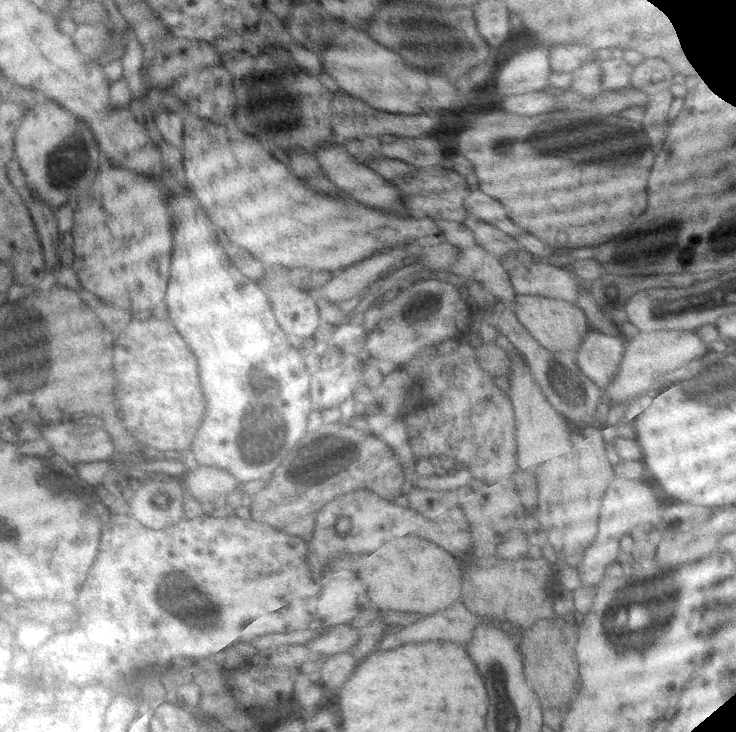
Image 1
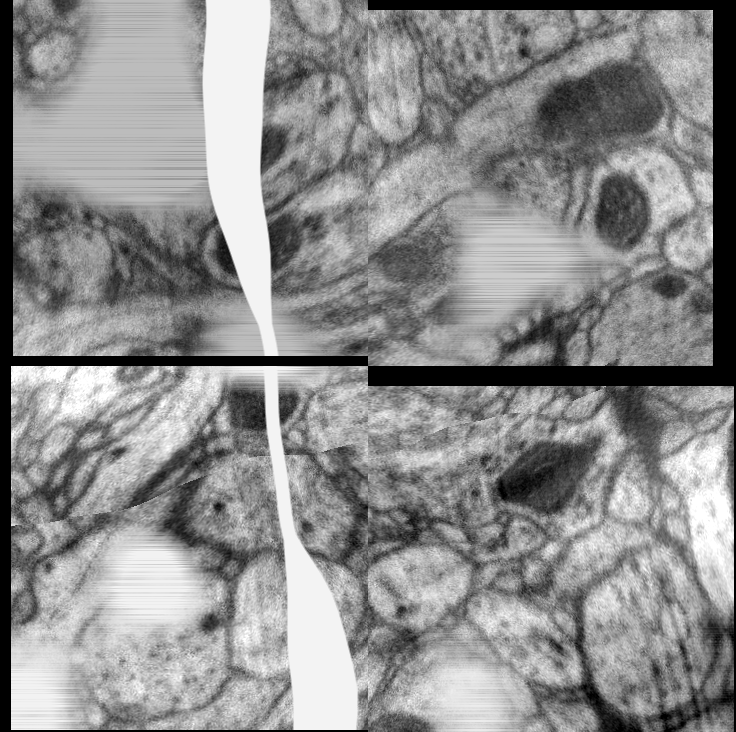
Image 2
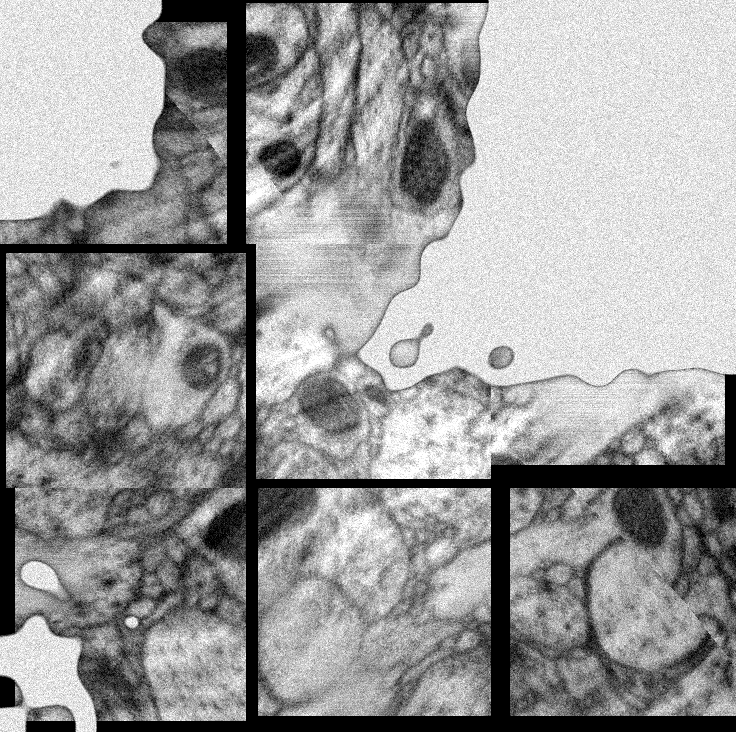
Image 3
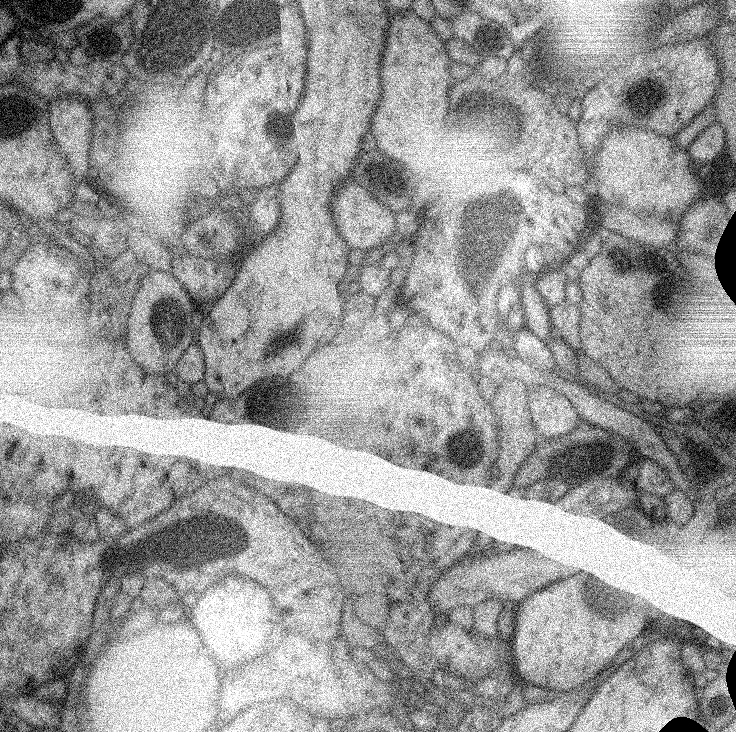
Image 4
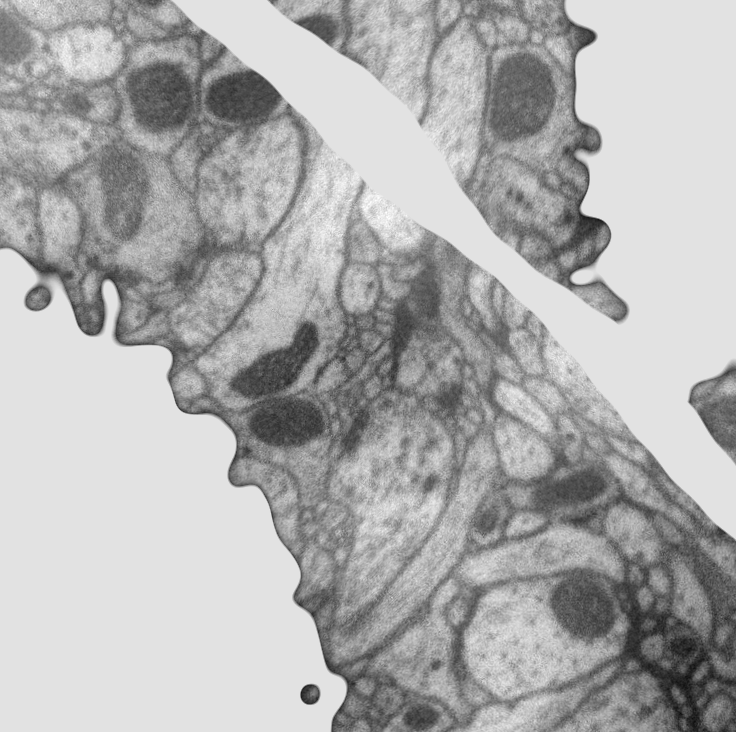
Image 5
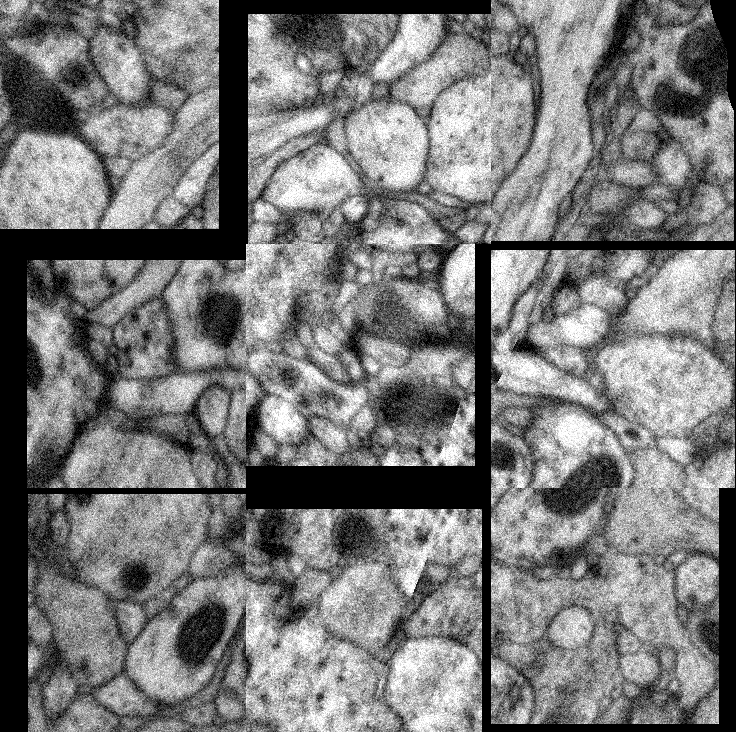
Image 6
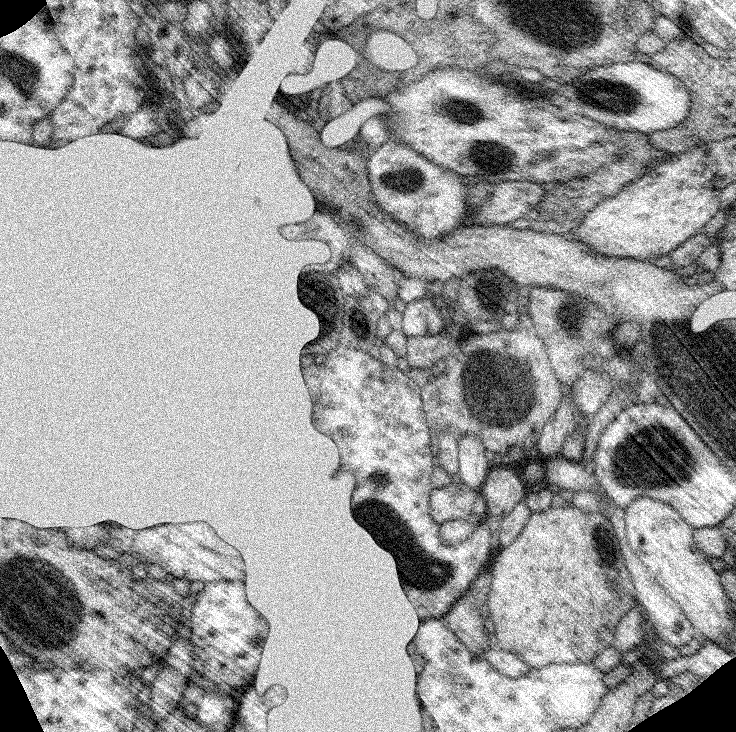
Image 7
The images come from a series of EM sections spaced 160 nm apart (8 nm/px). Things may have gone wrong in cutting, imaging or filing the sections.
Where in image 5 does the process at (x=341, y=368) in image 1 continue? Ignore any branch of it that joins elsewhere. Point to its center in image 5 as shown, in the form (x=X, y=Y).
(x=336, y=373)

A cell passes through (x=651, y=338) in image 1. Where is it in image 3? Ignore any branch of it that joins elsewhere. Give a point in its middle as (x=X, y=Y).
(x=460, y=585)

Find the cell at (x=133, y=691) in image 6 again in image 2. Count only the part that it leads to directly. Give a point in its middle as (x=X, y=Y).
(x=708, y=186)

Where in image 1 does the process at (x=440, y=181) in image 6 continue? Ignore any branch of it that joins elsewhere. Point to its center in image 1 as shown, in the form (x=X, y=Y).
(x=422, y=703)

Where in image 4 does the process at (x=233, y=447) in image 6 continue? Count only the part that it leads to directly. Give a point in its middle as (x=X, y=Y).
(x=518, y=438)

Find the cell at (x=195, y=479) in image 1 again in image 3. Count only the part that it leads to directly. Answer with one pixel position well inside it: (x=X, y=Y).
(x=225, y=403)

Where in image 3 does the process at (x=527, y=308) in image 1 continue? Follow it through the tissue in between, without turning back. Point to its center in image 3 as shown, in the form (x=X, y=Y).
(x=517, y=390)

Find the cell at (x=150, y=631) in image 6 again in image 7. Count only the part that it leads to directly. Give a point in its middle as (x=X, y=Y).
(x=645, y=451)

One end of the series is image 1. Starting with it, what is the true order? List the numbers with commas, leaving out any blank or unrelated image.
1, 5, 4, 3, 7, 2, 6

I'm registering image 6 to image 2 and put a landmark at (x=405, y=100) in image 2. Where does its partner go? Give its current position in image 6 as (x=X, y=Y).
(x=403, y=666)

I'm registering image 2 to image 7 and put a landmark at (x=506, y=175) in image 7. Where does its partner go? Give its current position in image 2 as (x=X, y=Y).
(x=344, y=151)

